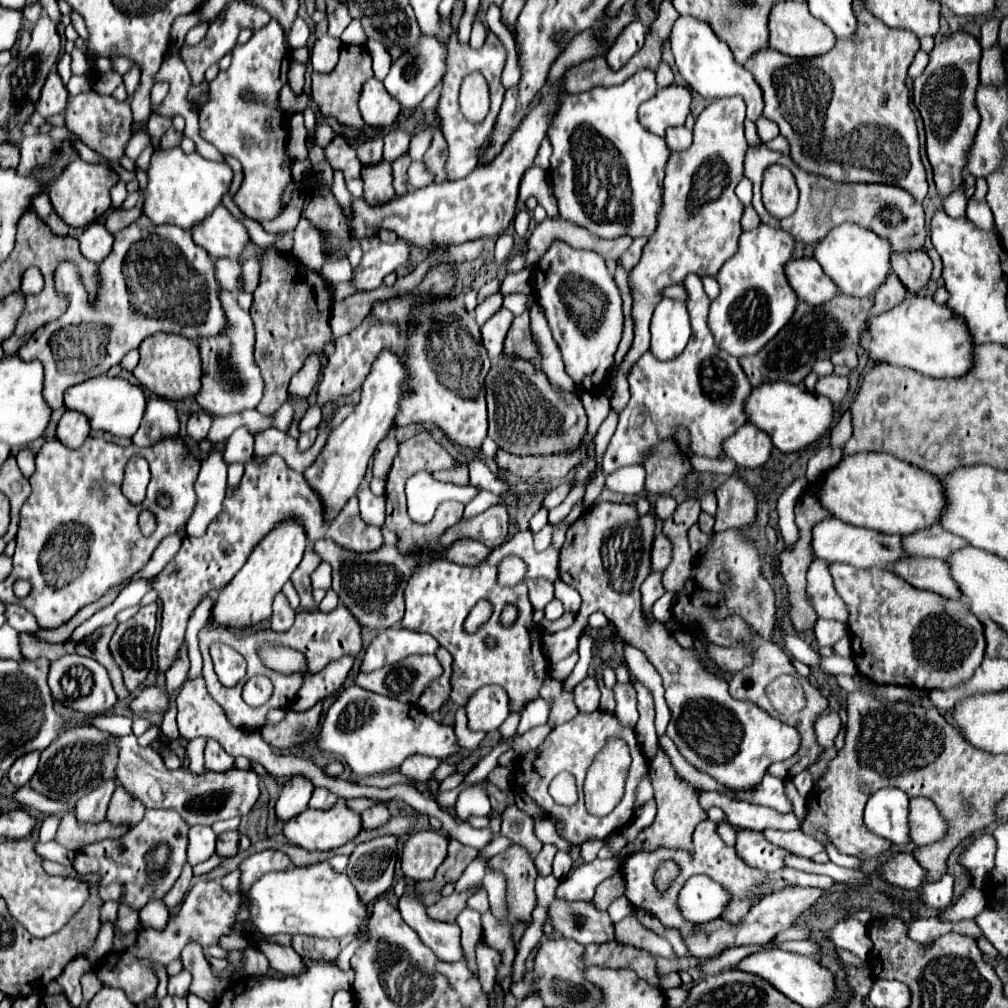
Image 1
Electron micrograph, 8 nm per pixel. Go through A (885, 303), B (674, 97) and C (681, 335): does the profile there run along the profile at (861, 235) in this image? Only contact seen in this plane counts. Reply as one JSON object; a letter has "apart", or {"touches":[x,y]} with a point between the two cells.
{"A":{"touches":[883,284]},"B":"apart","C":"apart"}

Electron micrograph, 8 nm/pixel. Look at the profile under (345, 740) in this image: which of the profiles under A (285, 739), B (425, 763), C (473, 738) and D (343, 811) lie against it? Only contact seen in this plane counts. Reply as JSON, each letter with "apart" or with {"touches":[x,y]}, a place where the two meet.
{"A":{"touches":[318,728]},"B":{"touches":[418,753]},"C":{"touches":[456,737]},"D":"apart"}

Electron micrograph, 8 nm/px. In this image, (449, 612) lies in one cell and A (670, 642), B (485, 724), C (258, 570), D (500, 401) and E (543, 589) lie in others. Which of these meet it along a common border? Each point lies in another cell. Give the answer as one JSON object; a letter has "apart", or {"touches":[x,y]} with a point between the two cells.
{"A":{"touches":[558,563]},"B":{"touches":[491,684]},"C":"apart","D":"apart","E":{"touches":[529,596]}}

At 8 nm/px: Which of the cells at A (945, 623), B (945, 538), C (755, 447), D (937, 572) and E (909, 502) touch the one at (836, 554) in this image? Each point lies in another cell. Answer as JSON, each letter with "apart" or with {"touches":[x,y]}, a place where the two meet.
{"A":{"touches":[860,567]},"B":{"touches":[904,547]},"C":"apart","D":{"touches":[898,561]},"E":{"touches":[844,521]}}

